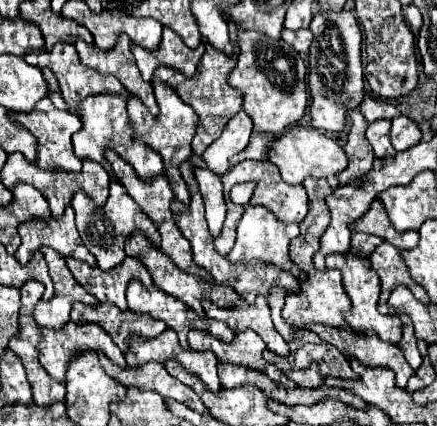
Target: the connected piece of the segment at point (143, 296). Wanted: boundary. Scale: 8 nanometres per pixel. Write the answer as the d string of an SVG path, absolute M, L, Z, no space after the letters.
M132 281L132 283L128 285L128 289L126 289L126 297L128 297L128 309L132 309L132 311L136 311L136 313L152 315L152 317L156 317L156 319L162 319L170 329L174 329L174 331L178 333L178 339L180 339L180 345L182 345L182 347L188 347L186 335L188 335L190 329L208 331L210 335L214 335L214 337L218 337L218 339L222 339L222 341L232 341L232 339L234 339L234 333L232 333L232 329L230 329L226 323L222 323L222 321L218 321L218 319L212 319L212 317L206 317L206 315L194 313L188 305L184 305L184 303L178 301L176 297L170 297L170 295L162 293L158 287L146 289L142 283Z

